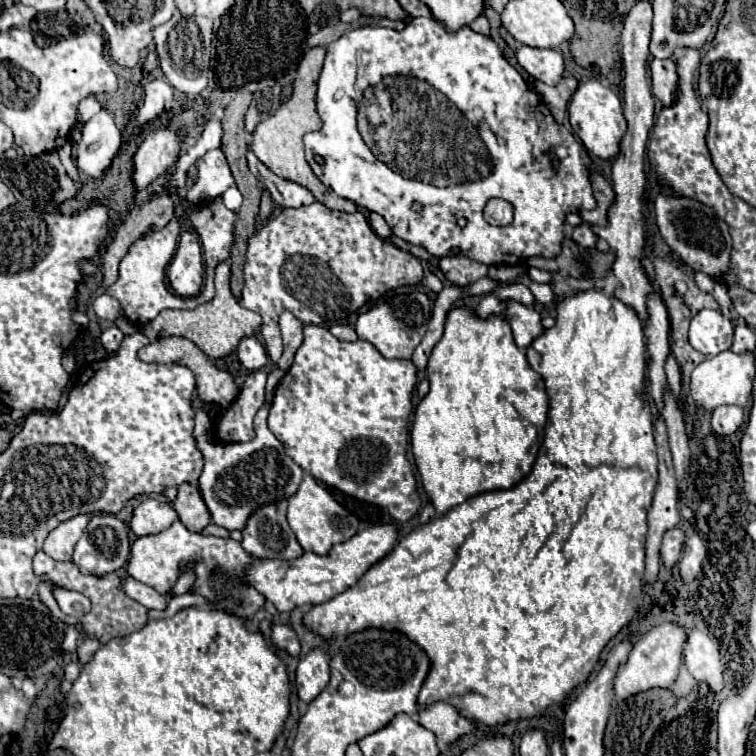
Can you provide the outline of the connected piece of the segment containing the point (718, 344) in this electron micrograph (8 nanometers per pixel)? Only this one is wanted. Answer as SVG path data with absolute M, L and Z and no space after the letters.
M701 310L689 328L689 344L705 354L715 356L729 350L733 342L733 324L719 310Z

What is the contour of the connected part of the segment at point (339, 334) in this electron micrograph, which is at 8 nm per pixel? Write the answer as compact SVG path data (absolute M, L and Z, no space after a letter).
M337 324L337 326L331 326L331 334L339 340L347 340L347 342L355 342L357 340L357 334L351 326L343 326L343 324Z

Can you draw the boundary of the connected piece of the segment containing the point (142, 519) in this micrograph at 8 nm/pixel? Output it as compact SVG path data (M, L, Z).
M147 498L133 510L129 526L135 532L135 536L145 536L169 528L175 520L177 512L169 502L161 498Z

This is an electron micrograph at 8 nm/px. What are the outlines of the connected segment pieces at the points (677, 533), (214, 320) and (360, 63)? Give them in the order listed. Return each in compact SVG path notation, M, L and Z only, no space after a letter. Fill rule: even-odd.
M679 528L665 532L663 544L661 544L661 562L665 564L665 568L673 568L679 562L683 540L685 540L685 534Z
M221 262L215 268L215 296L213 300L193 308L193 310L161 310L159 316L151 322L153 330L159 336L185 336L189 340L193 340L209 358L223 358L227 354L231 354L239 340L249 336L249 334L257 334L259 326L261 326L261 316L257 312L251 312L243 306L239 306L237 298L233 296L231 288L229 288L229 264Z
M413 18L405 30L397 32L381 26L363 26L353 32L343 34L337 42L327 46L325 64L317 82L317 112L323 120L323 128L317 132L305 134L305 154L311 170L317 178L327 184L337 196L353 200L357 206L367 208L369 212L381 214L391 226L393 234L423 246L437 258L449 256L453 248L459 248L463 256L473 258L483 264L511 264L517 266L531 256L555 258L561 250L563 240L563 222L565 214L579 210L593 210L593 192L589 190L589 180L585 178L585 170L593 166L593 162L577 142L577 138L561 124L555 122L549 108L541 102L541 98L529 90L521 74L505 60L499 46L483 34L473 32L471 28L459 28L457 32L449 32L445 26L431 18ZM389 74L409 74L421 80L427 80L437 90L441 90L479 130L481 140L489 150L489 166L477 164L477 174L473 182L461 182L445 188L437 188L433 184L425 184L419 180L407 180L379 162L371 150L365 146L357 132L357 98L361 98L363 88L381 82L383 76ZM549 148L557 152L559 168L553 172L549 162ZM491 198L503 198L513 204L515 218L509 226L497 228L489 226L483 220L483 208ZM413 204L421 204L421 210L415 210ZM457 218L467 218L465 228L457 226Z

